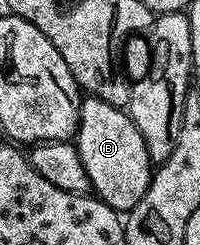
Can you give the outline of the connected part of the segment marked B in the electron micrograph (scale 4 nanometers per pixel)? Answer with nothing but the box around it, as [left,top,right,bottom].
[76,98,152,211]

